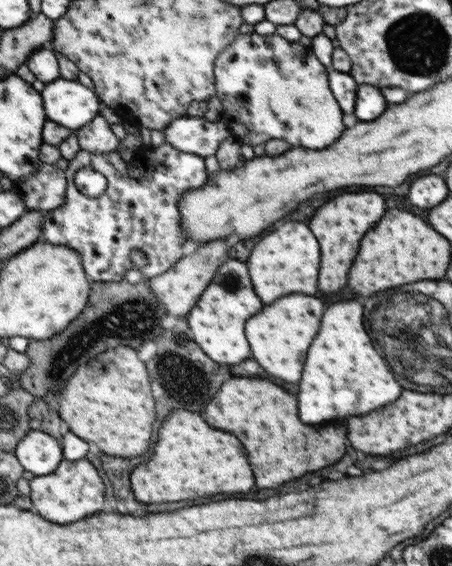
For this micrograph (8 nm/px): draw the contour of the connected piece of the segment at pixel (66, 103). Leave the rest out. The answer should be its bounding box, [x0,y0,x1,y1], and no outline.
[43,78,99,130]

